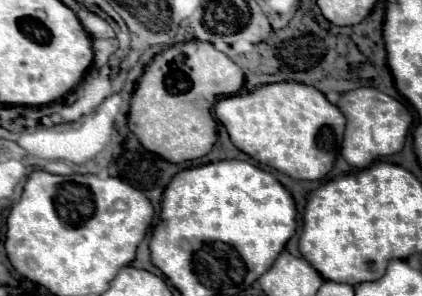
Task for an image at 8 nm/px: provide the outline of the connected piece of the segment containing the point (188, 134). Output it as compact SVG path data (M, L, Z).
M180 42L156 54L136 84L128 112L128 128L140 144L168 162L186 162L206 156L216 142L212 106L216 94L236 94L244 72L210 42Z

